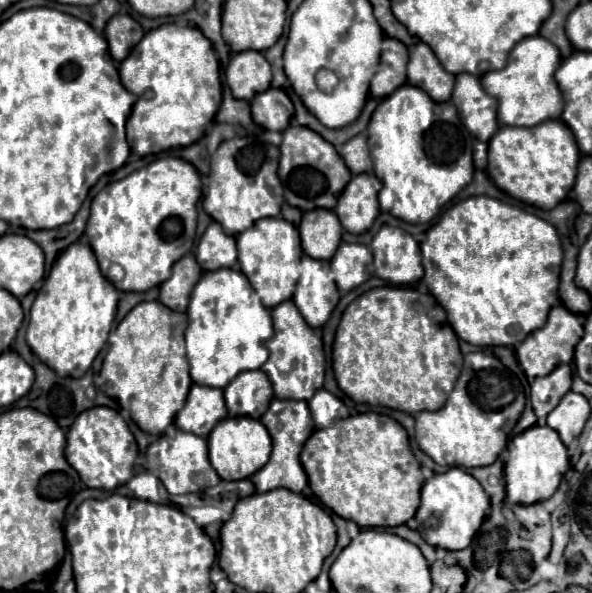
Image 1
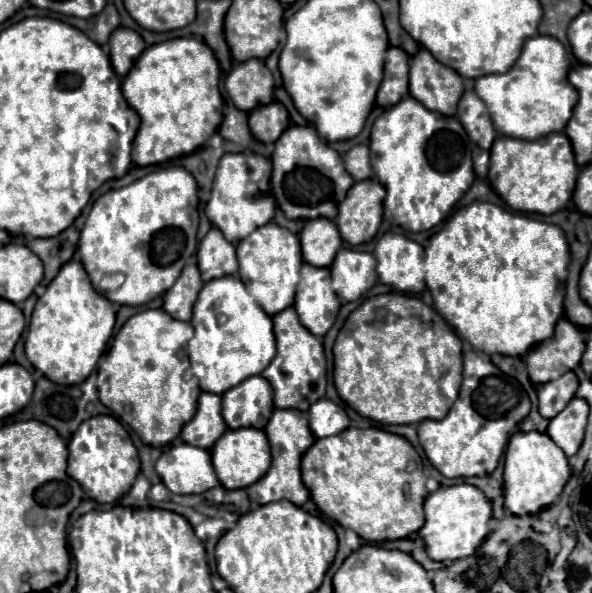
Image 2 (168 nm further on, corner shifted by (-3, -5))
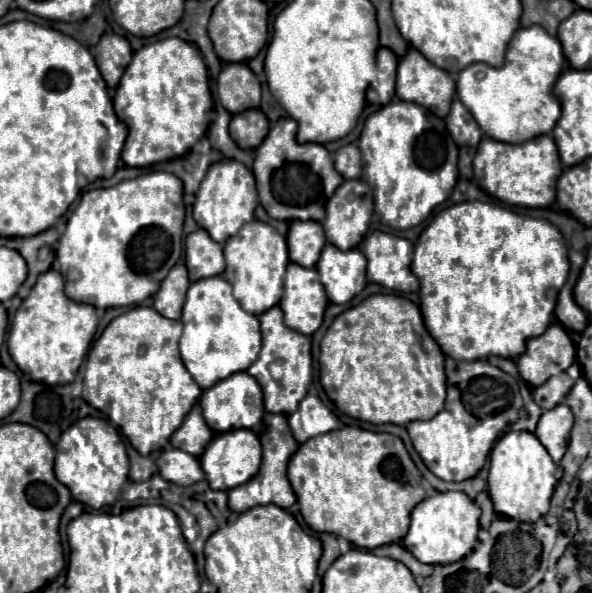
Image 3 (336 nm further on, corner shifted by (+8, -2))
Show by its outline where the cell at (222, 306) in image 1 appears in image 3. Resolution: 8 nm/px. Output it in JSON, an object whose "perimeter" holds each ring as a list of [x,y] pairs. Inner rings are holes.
{"perimeter":[[[209,277],[191,283],[183,305],[183,335],[179,339],[181,359],[201,389],[209,389],[237,371],[247,371],[261,351],[259,319],[247,313],[231,293],[223,277]]]}

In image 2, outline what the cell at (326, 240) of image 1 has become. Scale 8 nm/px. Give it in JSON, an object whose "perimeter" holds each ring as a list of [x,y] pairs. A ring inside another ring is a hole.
{"perimeter":[[[328,218],[306,220],[299,233],[302,256],[312,266],[330,266],[342,246],[336,224]]]}

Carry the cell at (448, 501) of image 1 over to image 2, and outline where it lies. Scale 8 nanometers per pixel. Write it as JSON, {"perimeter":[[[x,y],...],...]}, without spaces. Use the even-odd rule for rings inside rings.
{"perimeter":[[[464,482],[454,486],[440,486],[436,492],[428,494],[428,498],[424,500],[424,512],[426,512],[426,522],[418,530],[418,536],[424,542],[428,556],[432,560],[442,562],[442,560],[466,558],[476,552],[476,548],[488,536],[492,504],[482,490]]]}

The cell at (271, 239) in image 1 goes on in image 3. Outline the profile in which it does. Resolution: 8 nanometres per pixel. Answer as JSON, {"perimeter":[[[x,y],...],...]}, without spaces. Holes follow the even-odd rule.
{"perimeter":[[[249,221],[241,231],[225,241],[225,273],[223,277],[231,283],[235,299],[241,307],[253,315],[261,315],[269,307],[275,307],[281,299],[281,279],[289,263],[285,237],[279,235],[271,225],[263,221]]]}

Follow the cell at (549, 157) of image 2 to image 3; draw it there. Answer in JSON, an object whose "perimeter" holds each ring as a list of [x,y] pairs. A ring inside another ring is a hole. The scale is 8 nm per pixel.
{"perimeter":[[[539,135],[521,145],[501,143],[489,137],[483,137],[473,159],[475,183],[485,189],[489,195],[497,197],[507,205],[519,207],[547,207],[555,201],[555,183],[561,175],[561,159],[557,145],[549,135]]]}

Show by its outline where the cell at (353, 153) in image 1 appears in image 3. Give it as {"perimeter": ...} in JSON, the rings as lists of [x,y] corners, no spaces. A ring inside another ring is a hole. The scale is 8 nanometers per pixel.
{"perimeter":[[[355,143],[335,151],[335,167],[345,179],[359,179],[361,175],[361,153]]]}

